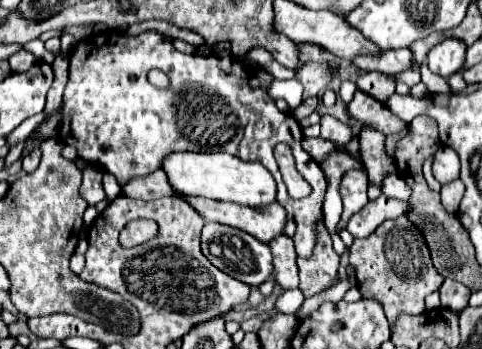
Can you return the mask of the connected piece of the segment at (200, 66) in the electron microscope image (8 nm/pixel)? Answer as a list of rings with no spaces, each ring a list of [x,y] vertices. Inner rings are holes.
[[[107,29],[103,35],[93,35],[85,41],[79,41],[69,53],[69,81],[63,93],[63,109],[61,119],[67,119],[65,125],[59,127],[59,137],[71,145],[71,137],[75,139],[77,155],[83,161],[93,165],[101,165],[105,171],[113,173],[119,185],[127,183],[137,175],[149,175],[159,169],[163,157],[167,153],[177,151],[223,151],[229,155],[241,155],[245,161],[261,161],[277,181],[277,201],[287,211],[287,223],[283,227],[283,235],[291,237],[297,249],[297,255],[311,255],[311,247],[315,247],[315,223],[323,219],[323,199],[327,181],[317,165],[311,161],[311,155],[301,147],[303,131],[291,113],[281,113],[275,107],[275,101],[269,97],[267,89],[249,85],[249,69],[237,61],[233,55],[217,57],[217,55],[185,55],[173,47],[169,39],[165,39],[159,31],[143,31],[135,37],[123,35],[119,29]],[[151,69],[161,69],[169,77],[169,89],[157,89],[147,81],[147,73]],[[277,143],[287,143],[297,159],[297,171],[311,185],[313,191],[302,199],[291,199],[287,195],[285,183],[281,181],[281,173],[277,169],[273,149]]]

